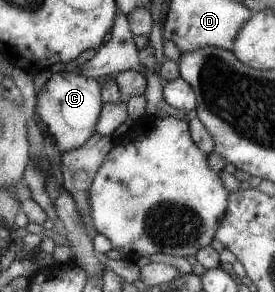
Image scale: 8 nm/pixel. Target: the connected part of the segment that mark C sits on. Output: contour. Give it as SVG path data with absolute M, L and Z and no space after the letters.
M63 70L50 75L36 95L36 111L45 125L46 135L51 137L59 153L84 146L95 133L95 123L102 111L101 84L95 78L83 77L74 70Z

